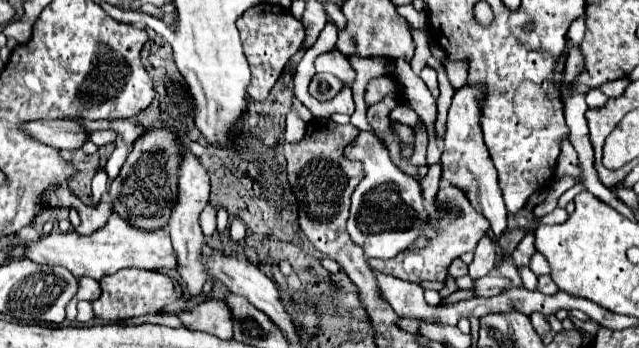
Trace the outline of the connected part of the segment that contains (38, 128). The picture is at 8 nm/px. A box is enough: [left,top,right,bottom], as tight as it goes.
[22,121,88,149]

